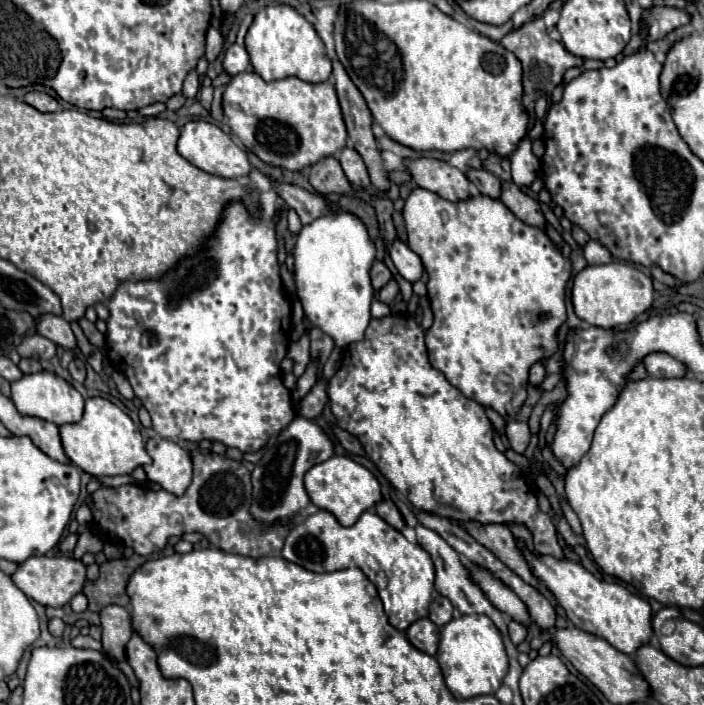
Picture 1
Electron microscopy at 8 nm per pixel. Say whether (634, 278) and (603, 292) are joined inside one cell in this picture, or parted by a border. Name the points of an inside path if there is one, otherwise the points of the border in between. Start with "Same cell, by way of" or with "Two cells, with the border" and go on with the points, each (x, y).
Same cell, by way of (619, 291)

